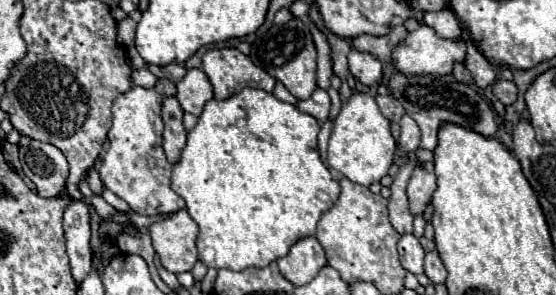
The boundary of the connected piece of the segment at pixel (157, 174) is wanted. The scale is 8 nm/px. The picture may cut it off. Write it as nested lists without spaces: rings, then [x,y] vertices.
[[[132,87],[126,93],[120,93],[112,107],[112,129],[108,133],[110,147],[102,157],[98,169],[102,183],[120,199],[128,203],[134,213],[140,215],[158,215],[174,213],[186,207],[184,199],[172,191],[170,173],[172,165],[168,163],[162,149],[162,97],[154,89]]]

